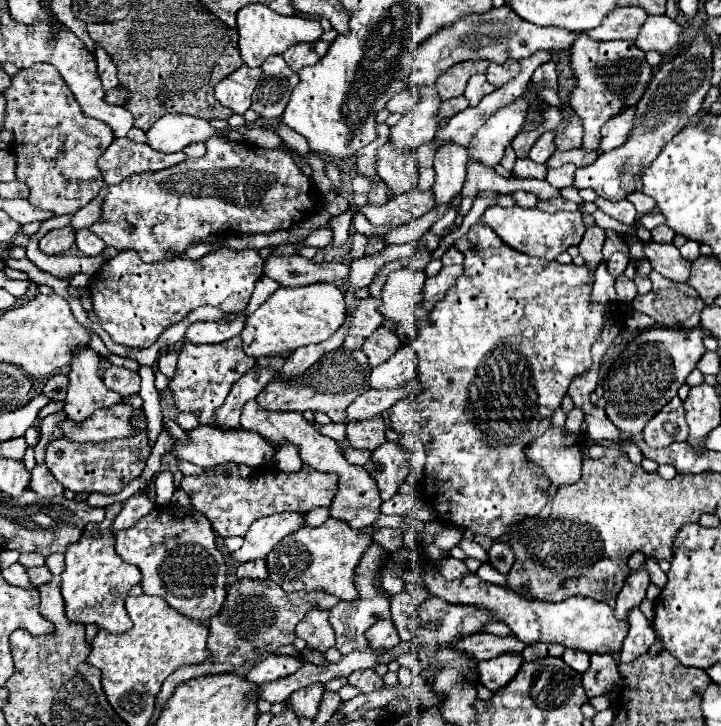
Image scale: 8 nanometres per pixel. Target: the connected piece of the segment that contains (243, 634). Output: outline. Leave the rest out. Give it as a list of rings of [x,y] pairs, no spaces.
[[[271,578],[267,580],[239,580],[227,590],[227,598],[223,604],[223,612],[215,616],[209,624],[209,640],[213,640],[211,654],[205,662],[197,666],[183,666],[175,670],[161,686],[157,696],[157,706],[163,708],[171,692],[187,680],[209,676],[209,674],[225,674],[233,672],[239,666],[255,660],[257,656],[269,654],[279,646],[293,644],[297,622],[311,610],[323,608],[331,610],[339,600],[335,596],[327,596],[325,592],[283,592]]]

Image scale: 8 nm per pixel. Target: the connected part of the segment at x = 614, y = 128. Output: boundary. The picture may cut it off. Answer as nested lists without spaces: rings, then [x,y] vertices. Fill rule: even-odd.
[[[635,106],[625,108],[623,112],[615,114],[607,124],[603,124],[603,128],[601,128],[601,136],[603,136],[601,148],[603,148],[603,152],[613,150],[619,144],[623,144],[623,140],[627,140],[627,132],[631,130],[633,116],[635,116]]]

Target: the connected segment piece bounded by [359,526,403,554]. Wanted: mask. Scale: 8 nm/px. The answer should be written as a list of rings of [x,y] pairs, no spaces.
[[[367,526],[367,528],[361,528],[359,530],[361,534],[369,534],[373,538],[375,544],[379,544],[385,552],[395,552],[403,546],[403,532],[401,530],[395,530],[395,528],[373,528],[373,526]]]

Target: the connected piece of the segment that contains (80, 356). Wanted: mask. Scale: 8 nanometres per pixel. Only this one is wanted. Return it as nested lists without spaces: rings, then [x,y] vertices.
[[[81,348],[73,356],[63,412],[67,414],[69,420],[77,424],[91,416],[95,410],[109,408],[123,400],[117,392],[105,388],[97,372],[99,364],[101,358],[91,348]]]

